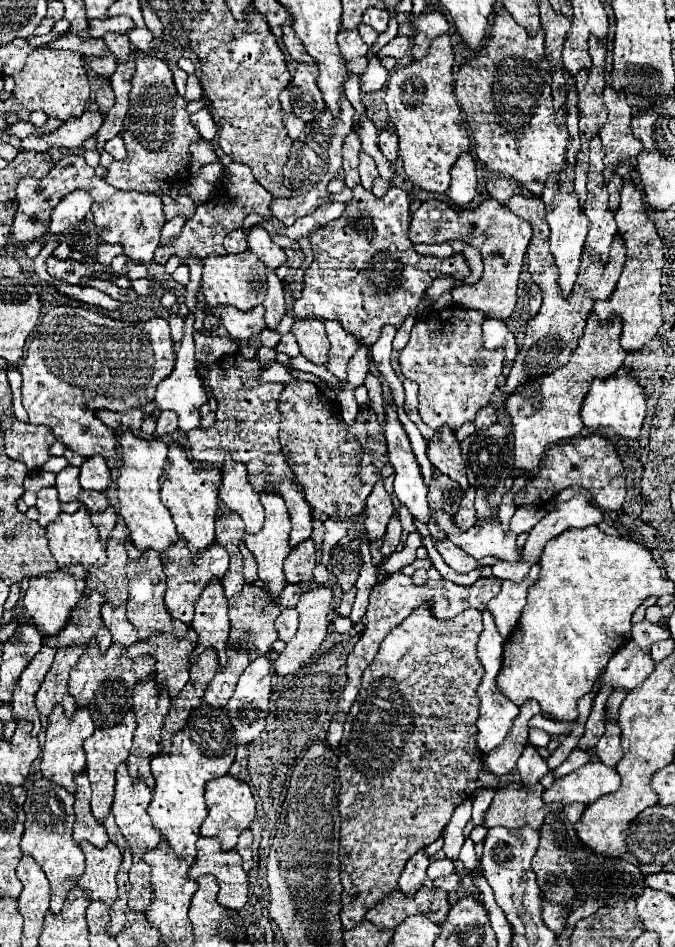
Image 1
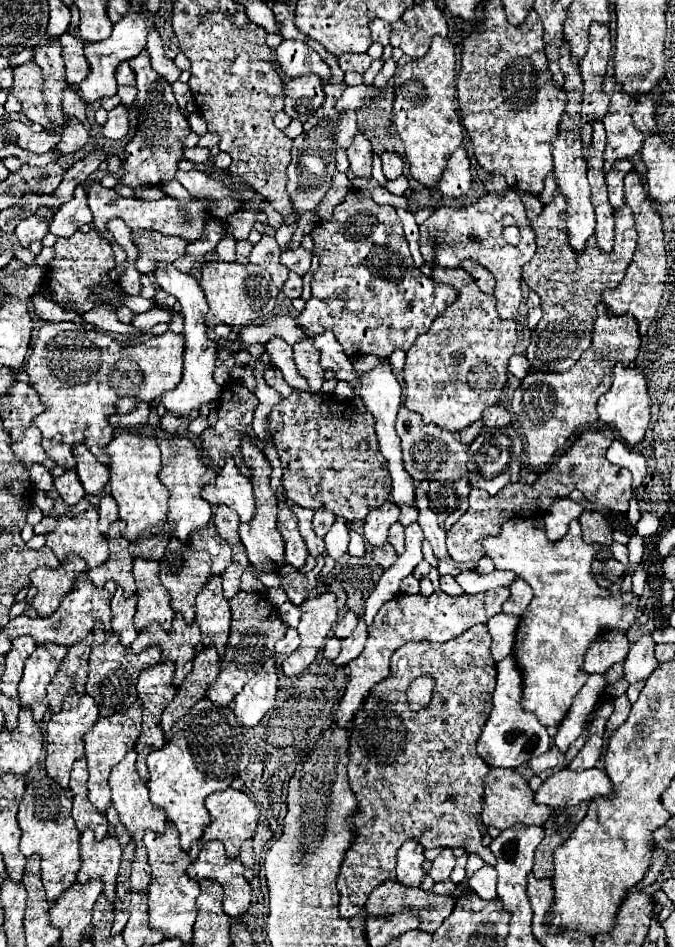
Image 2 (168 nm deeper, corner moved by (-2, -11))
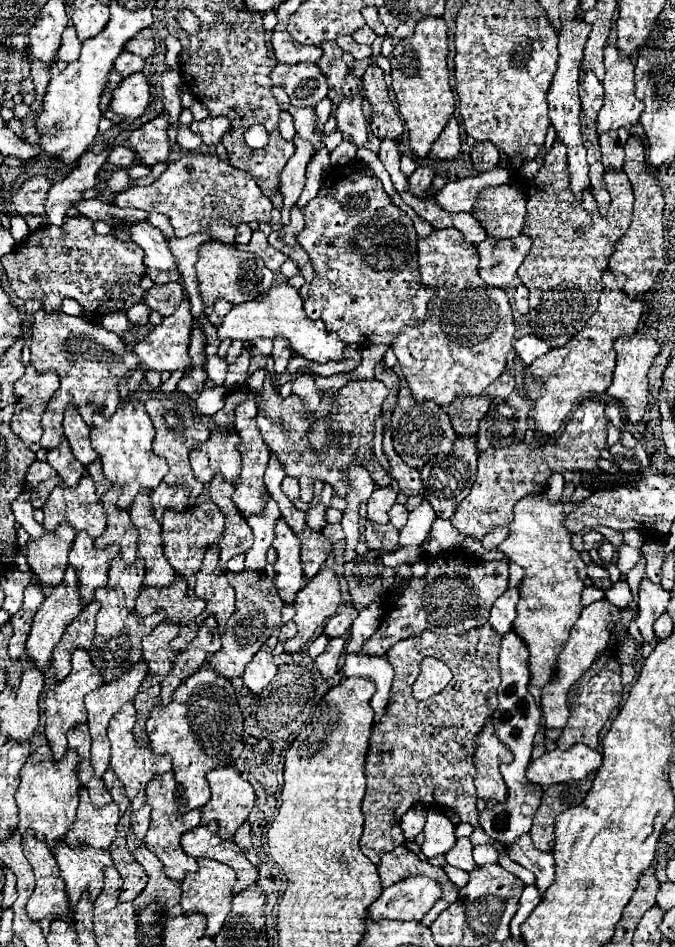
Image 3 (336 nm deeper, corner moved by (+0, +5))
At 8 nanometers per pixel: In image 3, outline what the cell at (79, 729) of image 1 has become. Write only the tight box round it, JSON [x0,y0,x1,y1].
[45,648,103,760]

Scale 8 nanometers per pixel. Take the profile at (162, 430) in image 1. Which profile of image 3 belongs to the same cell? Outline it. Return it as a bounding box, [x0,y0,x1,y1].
[177,368,207,398]

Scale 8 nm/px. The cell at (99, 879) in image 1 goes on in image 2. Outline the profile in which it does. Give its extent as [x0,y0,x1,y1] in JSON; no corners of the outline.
[77,828,121,902]

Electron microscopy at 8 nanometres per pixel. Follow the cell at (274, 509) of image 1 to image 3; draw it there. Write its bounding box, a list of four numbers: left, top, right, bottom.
[233,390,271,518]

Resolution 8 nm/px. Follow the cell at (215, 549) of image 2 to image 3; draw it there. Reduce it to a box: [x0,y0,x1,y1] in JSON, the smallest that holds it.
[161,502,223,594]

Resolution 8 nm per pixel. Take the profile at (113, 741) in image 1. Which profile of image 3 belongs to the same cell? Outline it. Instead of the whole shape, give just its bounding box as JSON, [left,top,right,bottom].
[85,658,147,776]

